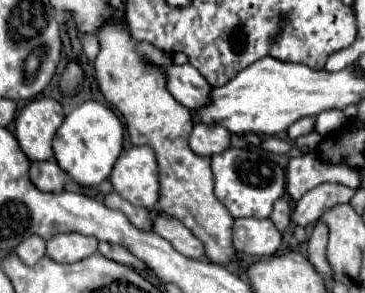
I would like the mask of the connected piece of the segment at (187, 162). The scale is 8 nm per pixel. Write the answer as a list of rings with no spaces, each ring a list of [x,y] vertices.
[[[107,22],[99,34],[99,56],[95,60],[97,82],[109,104],[125,118],[129,140],[133,146],[151,146],[157,152],[159,164],[159,210],[183,222],[201,242],[207,244],[207,258],[215,264],[231,264],[235,246],[231,242],[233,218],[213,194],[213,172],[207,156],[191,152],[187,138],[193,128],[191,112],[181,106],[165,88],[165,78],[159,70],[151,70],[141,56],[165,56],[149,42],[135,42],[121,22]]]

